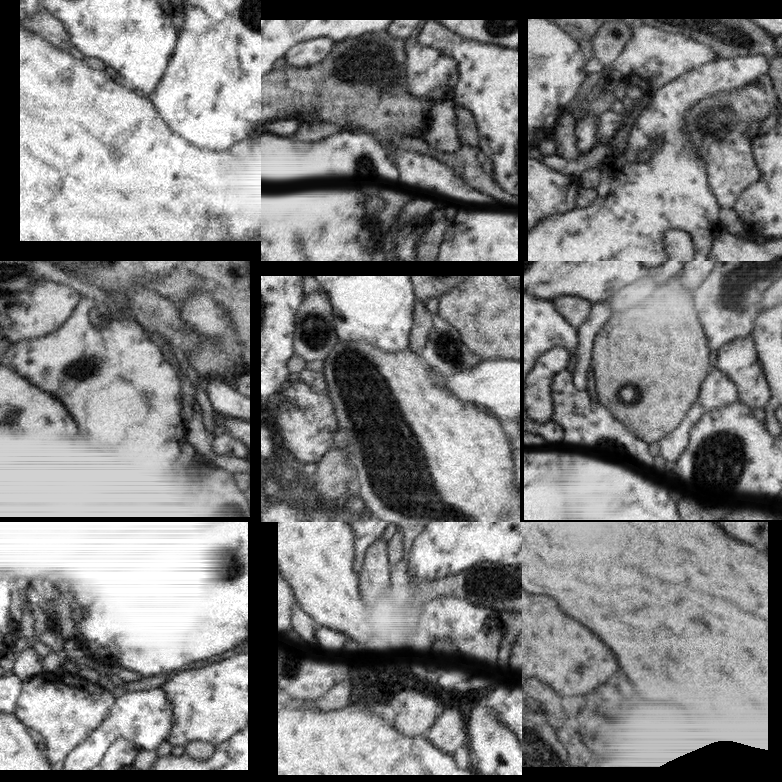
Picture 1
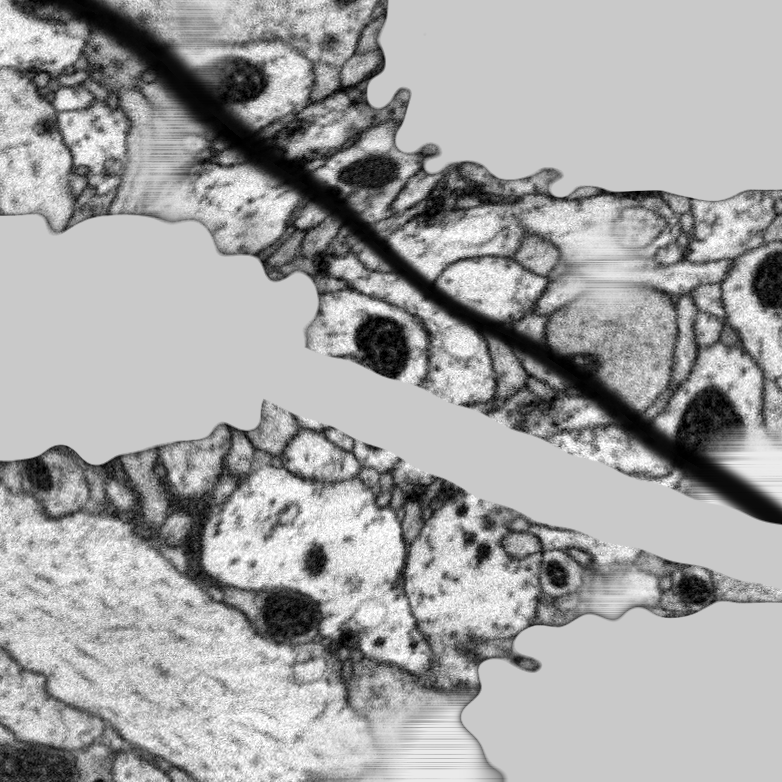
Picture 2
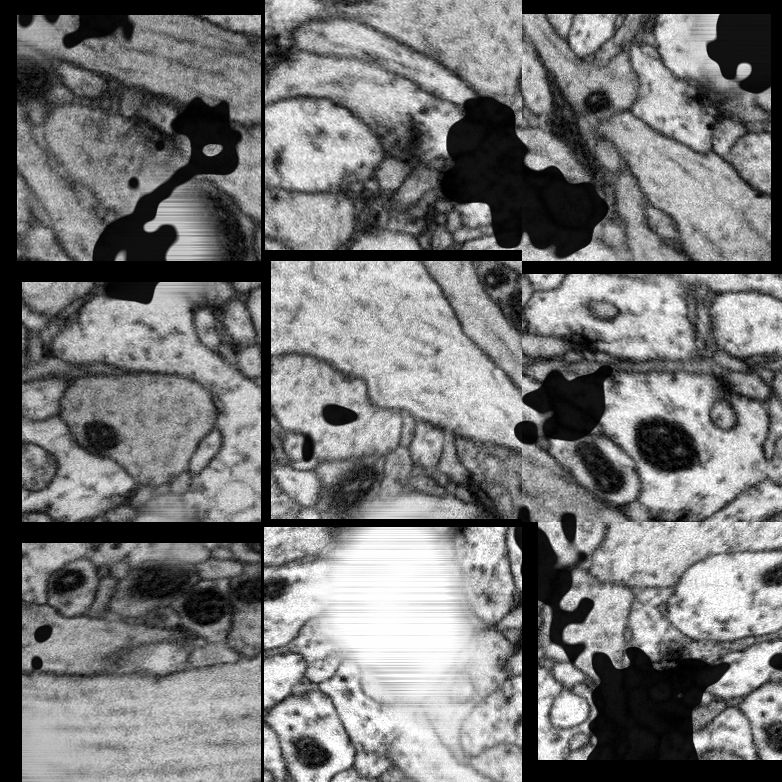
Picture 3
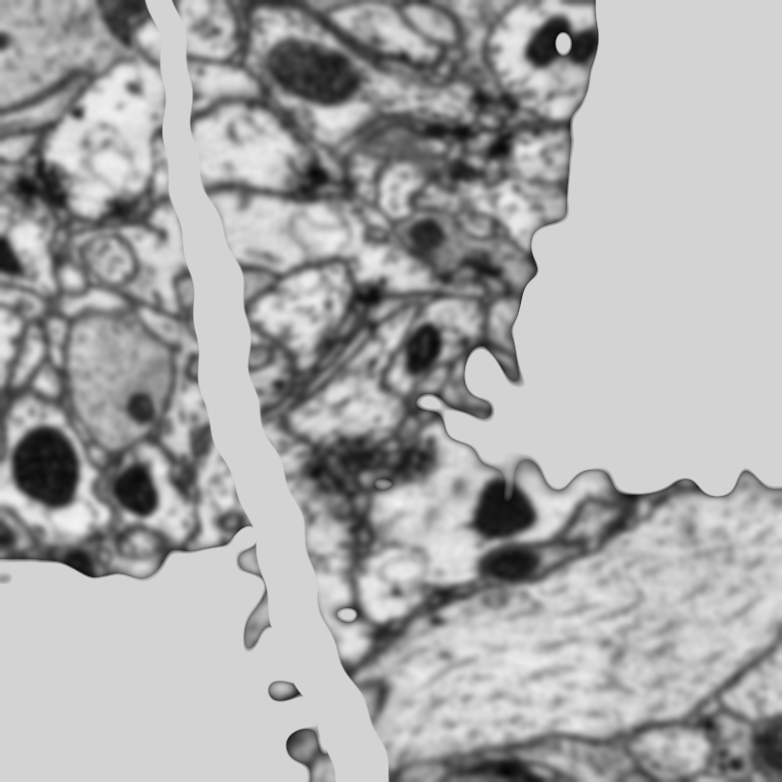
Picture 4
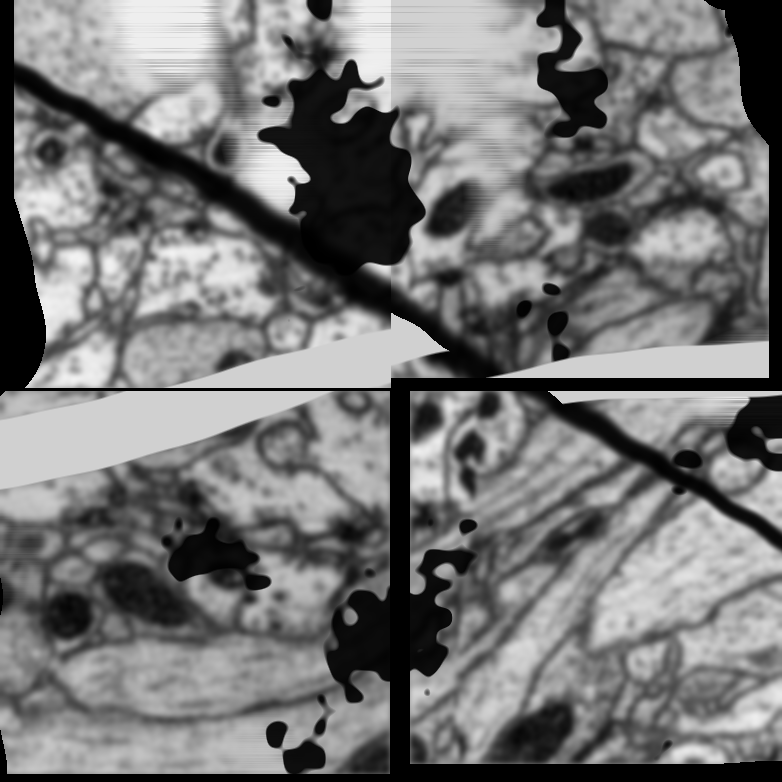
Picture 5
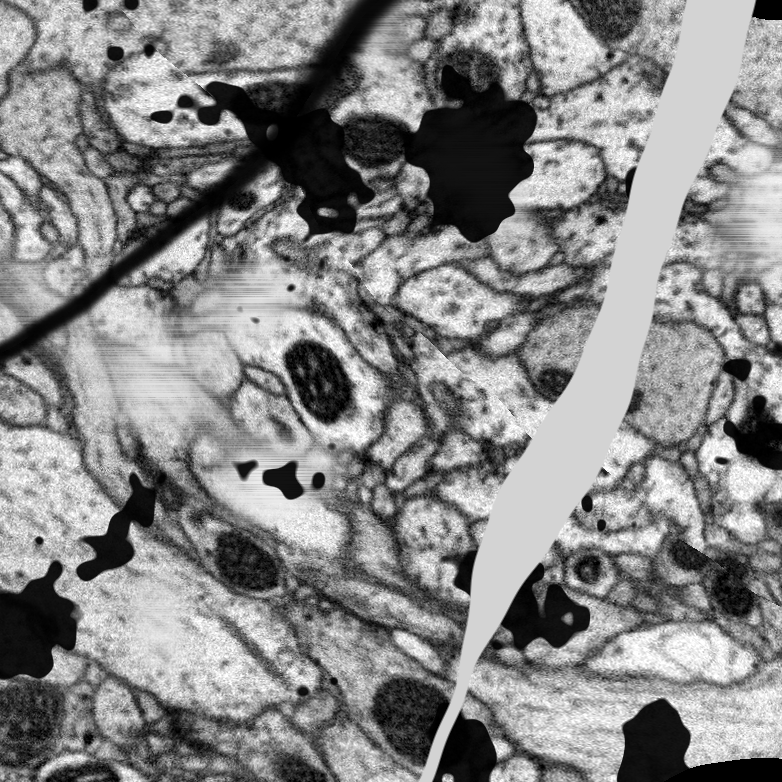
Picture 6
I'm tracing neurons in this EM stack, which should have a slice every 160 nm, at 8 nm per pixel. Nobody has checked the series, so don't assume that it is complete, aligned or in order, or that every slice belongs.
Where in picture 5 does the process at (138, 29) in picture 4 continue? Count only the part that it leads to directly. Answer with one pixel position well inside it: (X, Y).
(234, 10)

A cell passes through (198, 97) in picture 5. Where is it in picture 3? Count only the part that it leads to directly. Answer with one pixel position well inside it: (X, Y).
(346, 37)

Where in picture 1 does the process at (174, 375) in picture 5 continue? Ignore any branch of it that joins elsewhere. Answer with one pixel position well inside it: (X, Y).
(647, 366)

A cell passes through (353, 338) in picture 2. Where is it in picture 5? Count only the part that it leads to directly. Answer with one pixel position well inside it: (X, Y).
(385, 462)

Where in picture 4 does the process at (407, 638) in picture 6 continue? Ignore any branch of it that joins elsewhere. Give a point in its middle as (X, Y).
(480, 486)

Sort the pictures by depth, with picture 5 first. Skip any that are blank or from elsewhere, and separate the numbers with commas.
5, 3, 6, 2, 4, 1

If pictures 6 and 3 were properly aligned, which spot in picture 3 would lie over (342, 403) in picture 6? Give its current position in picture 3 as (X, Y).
(684, 462)

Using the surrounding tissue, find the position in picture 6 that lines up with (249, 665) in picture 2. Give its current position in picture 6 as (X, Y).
(219, 609)

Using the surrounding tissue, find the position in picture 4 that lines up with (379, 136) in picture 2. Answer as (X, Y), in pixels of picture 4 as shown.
(399, 116)

